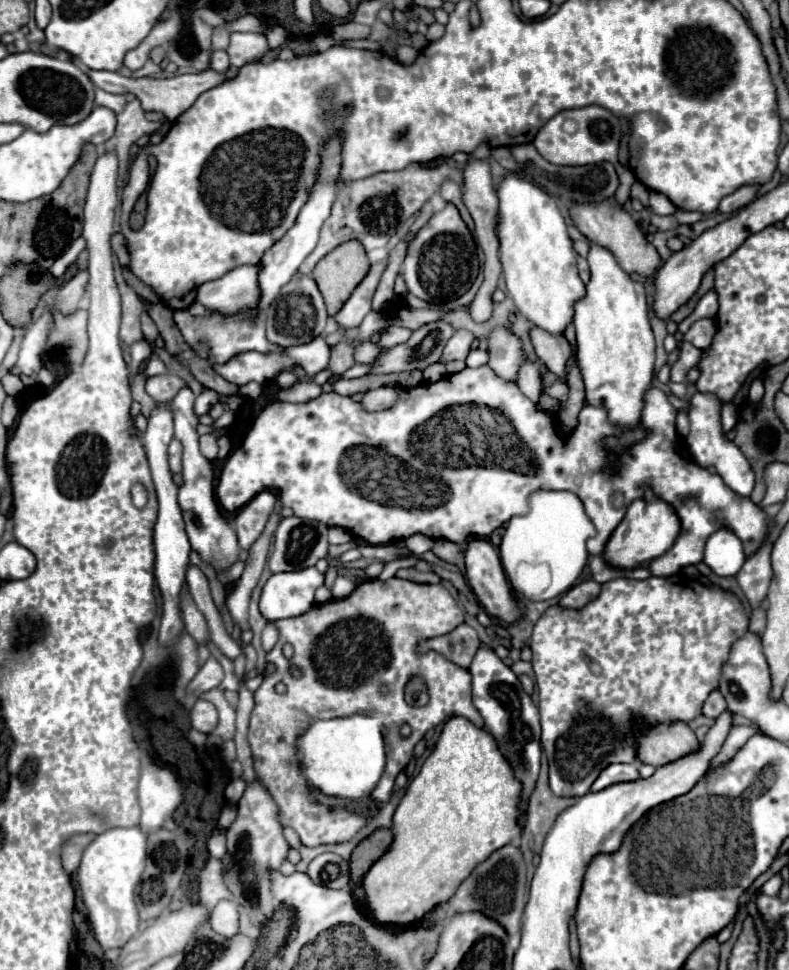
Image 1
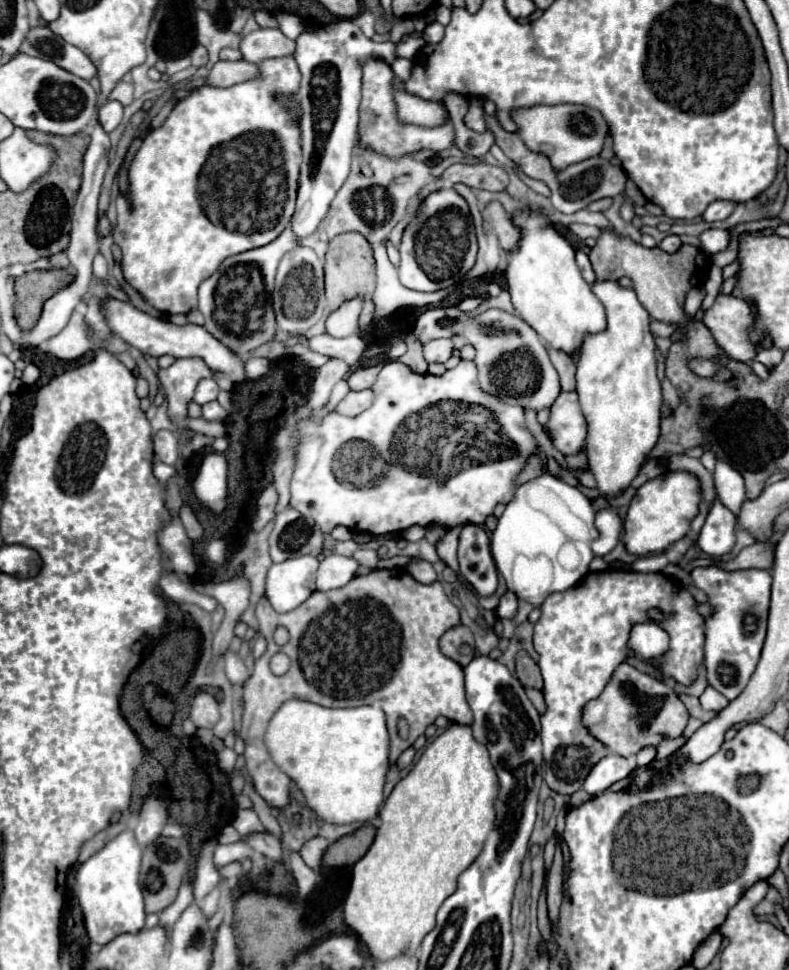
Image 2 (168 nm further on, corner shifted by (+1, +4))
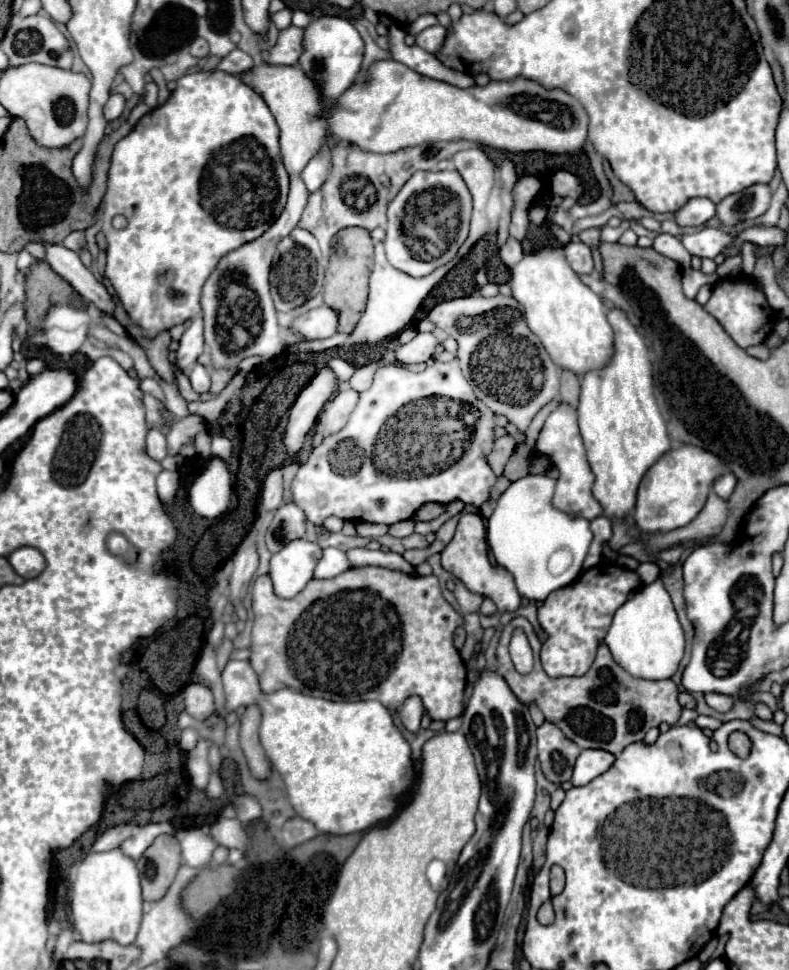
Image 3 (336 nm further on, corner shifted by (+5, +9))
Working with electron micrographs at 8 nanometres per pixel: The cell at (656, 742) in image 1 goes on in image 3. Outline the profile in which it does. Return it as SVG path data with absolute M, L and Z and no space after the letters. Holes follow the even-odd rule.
M525 618L511 620L505 626L497 646L497 664L499 664L497 672L507 680L507 684L511 686L511 690L521 702L531 704L535 700L541 712L545 714L545 720L551 720L553 724L557 724L563 730L563 734L569 740L573 740L579 748L601 748L611 754L619 754L625 746L639 742L649 728L657 728L661 724L667 724L667 726L677 724L683 708L677 700L679 690L671 680L641 680L631 676L613 660L605 644L599 646L597 658L585 676L553 680L541 668L539 646L541 642L537 640L531 624ZM517 628L521 628L527 634L527 640L535 656L535 668L527 676L521 676L515 672L507 650L511 634Z

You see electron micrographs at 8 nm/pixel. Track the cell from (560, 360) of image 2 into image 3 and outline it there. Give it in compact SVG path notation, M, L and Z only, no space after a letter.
M561 370L561 400L565 400L571 406L577 406L577 402L579 402L579 378L575 372Z

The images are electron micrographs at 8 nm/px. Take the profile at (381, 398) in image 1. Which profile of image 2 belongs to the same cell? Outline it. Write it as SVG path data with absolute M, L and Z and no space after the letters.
M365 389L365 391L349 391L337 405L337 413L347 415L347 417L355 417L359 413L363 413L373 401L373 391Z

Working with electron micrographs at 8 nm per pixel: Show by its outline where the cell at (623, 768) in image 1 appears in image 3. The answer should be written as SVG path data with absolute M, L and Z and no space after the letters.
M583 750L575 762L575 770L573 770L573 778L571 778L573 786L585 786L593 778L605 774L611 768L613 760L615 760L615 756L611 752Z

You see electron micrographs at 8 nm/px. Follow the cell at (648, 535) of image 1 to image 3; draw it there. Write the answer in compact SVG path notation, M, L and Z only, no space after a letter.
M683 444L677 450L665 452L643 476L637 502L633 508L633 520L643 532L671 532L689 524L703 508L713 480L721 474L721 460L697 446Z

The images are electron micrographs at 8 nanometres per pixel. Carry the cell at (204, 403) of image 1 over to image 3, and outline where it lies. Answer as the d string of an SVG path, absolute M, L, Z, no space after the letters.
M195 364L191 374L189 374L189 380L191 380L191 386L195 392L203 394L203 392L209 392L211 388L211 378L209 378L209 370L203 368L201 364Z

